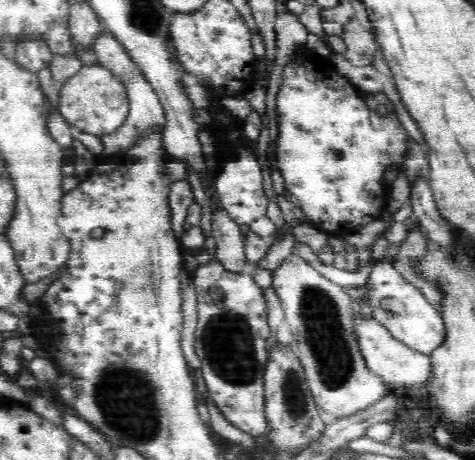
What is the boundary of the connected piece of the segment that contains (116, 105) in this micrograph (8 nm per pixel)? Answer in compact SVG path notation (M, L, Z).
M100 62L83 65L80 71L69 77L58 95L60 116L72 130L78 130L102 137L118 131L128 117L128 98L126 88L114 78L114 74L101 66Z

